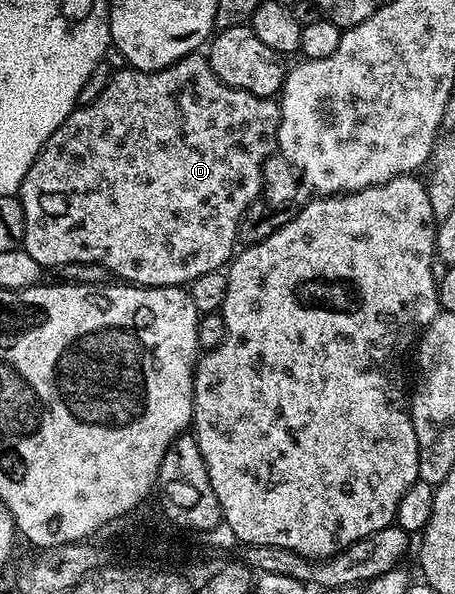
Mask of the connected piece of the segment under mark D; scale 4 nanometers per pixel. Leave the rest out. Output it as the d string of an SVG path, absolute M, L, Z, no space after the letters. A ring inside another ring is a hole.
M202 51L190 52L188 56L181 57L176 64L171 64L168 68L162 68L156 72L140 72L138 68L130 66L123 66L120 72L119 69L112 71L111 81L105 86L105 90L101 90L101 94L97 94L97 98L93 102L76 107L75 111L67 115L65 122L61 122L61 126L57 126L55 133L44 142L42 150L39 151L39 157L33 162L29 174L25 174L23 184L19 187L17 193L17 199L19 203L23 205L23 243L21 246L40 266L50 266L61 263L99 264L100 267L110 273L110 275L111 272L115 275L112 277L118 278L120 281L126 282L132 286L142 286L145 288L178 288L180 286L190 285L191 281L201 278L201 274L209 274L209 270L220 270L232 259L233 253L236 251L235 244L237 245L237 241L239 240L239 223L243 217L243 211L245 211L250 204L254 204L260 199L263 190L263 164L275 153L278 145L278 129L278 103L270 96L249 94L245 90L237 90L233 86L221 82L217 78L217 74L213 74L211 64L207 61L207 57Z

